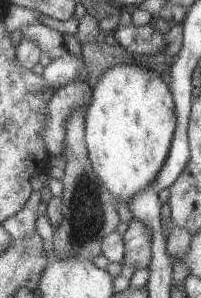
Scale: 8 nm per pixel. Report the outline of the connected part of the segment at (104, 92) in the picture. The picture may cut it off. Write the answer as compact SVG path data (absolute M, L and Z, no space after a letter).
M130 61L106 67L91 88L90 103L85 106L83 117L87 156L97 179L106 187L111 199L116 203L128 204L134 193L154 183L156 173L164 165L176 127L172 94L158 72Z

